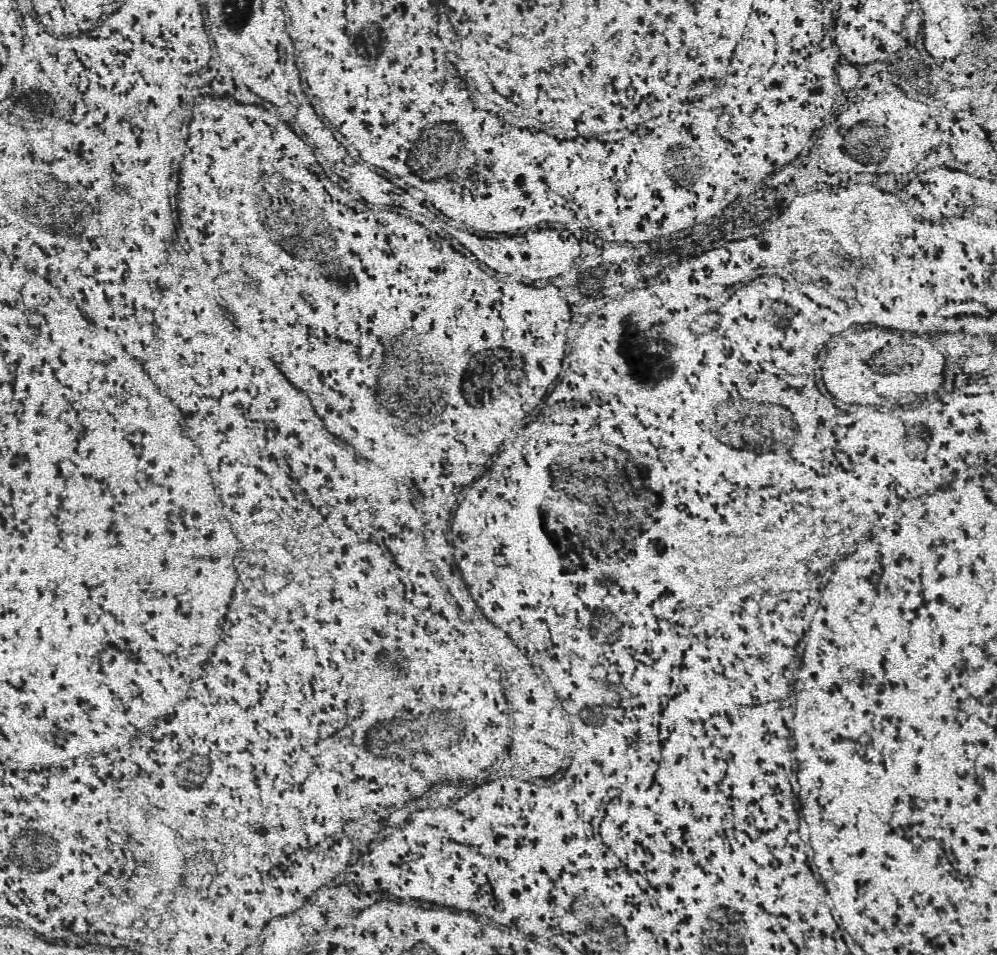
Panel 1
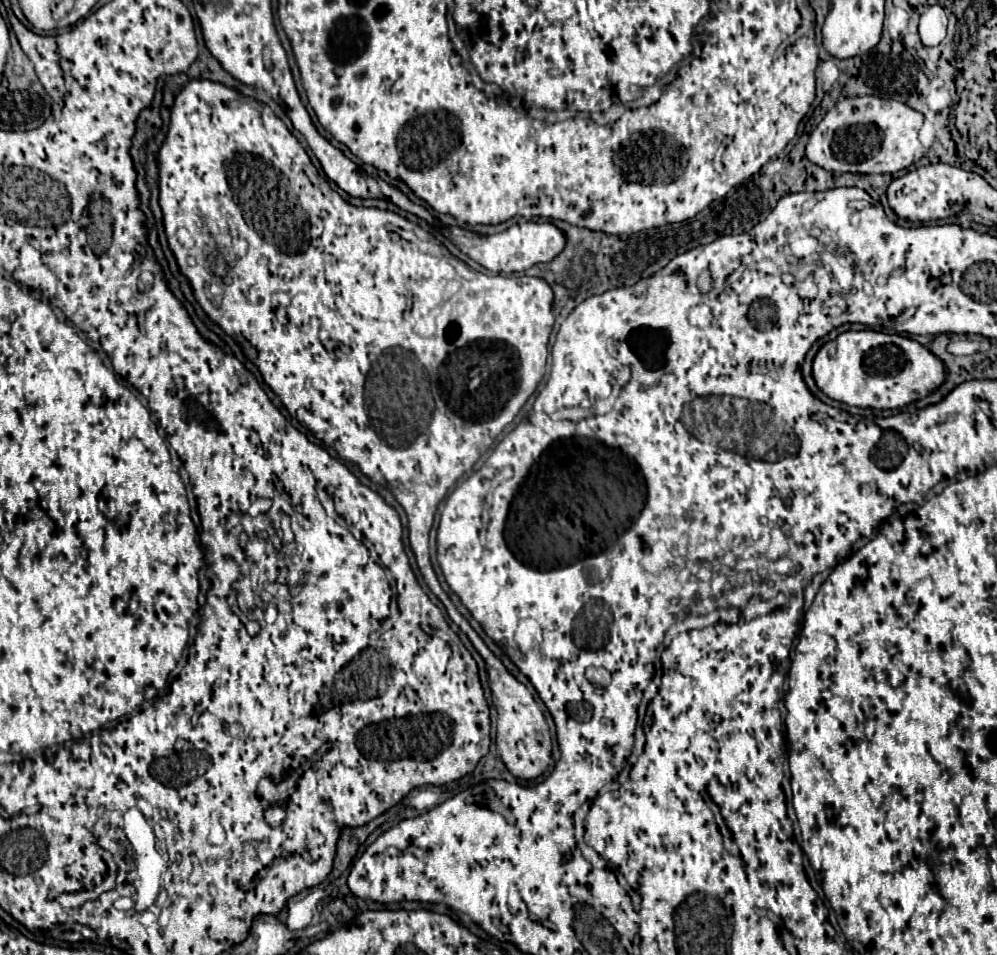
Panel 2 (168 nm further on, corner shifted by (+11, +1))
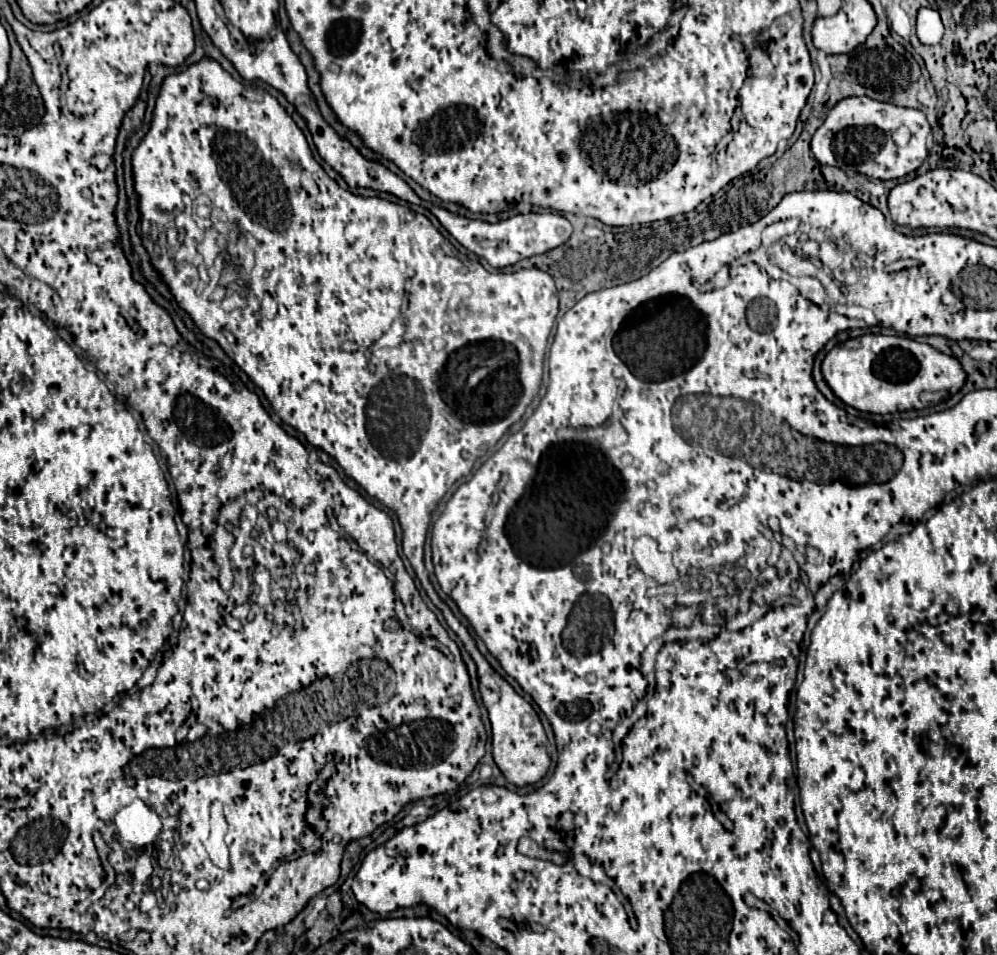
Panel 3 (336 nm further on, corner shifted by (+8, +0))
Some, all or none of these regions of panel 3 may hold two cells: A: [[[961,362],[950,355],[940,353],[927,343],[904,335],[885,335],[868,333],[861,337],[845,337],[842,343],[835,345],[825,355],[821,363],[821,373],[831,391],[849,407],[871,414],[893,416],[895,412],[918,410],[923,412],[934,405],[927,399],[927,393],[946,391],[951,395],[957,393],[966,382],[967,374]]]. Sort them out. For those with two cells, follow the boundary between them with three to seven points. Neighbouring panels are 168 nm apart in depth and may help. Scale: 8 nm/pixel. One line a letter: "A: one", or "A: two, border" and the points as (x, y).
A: one

